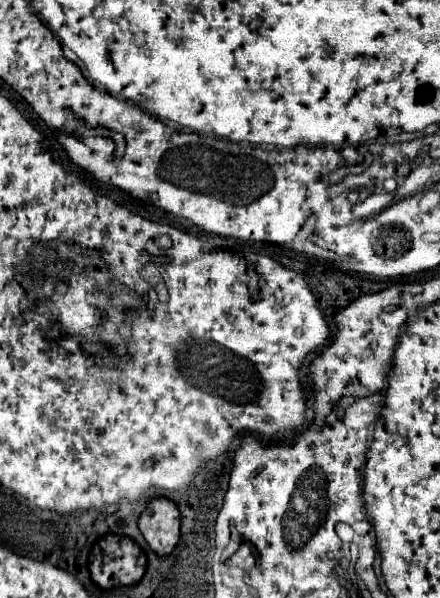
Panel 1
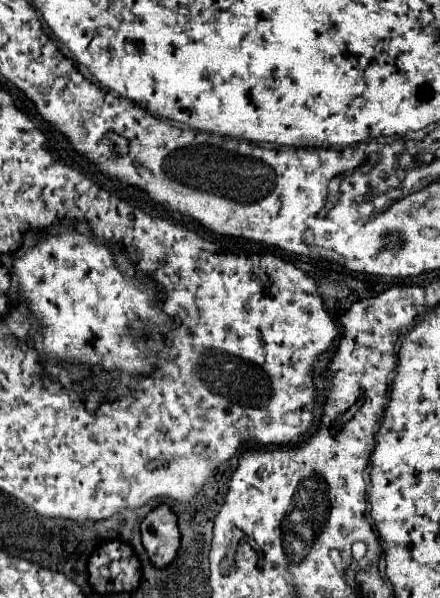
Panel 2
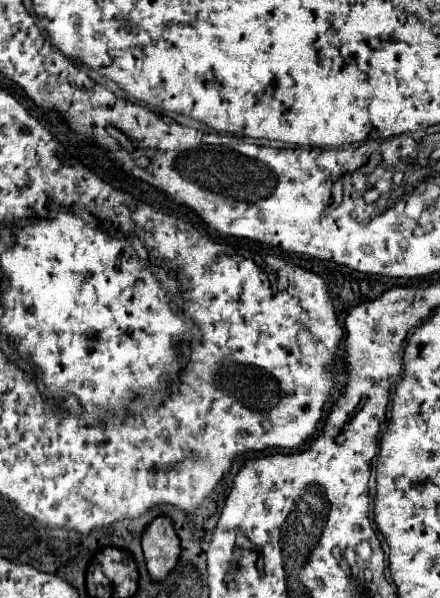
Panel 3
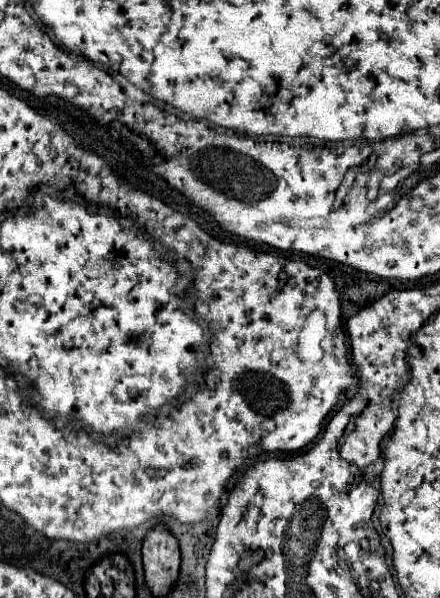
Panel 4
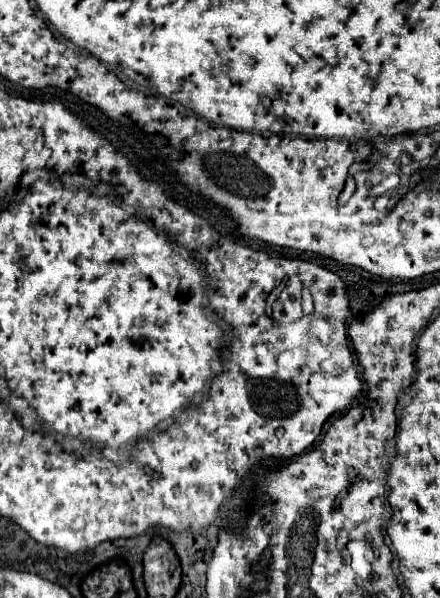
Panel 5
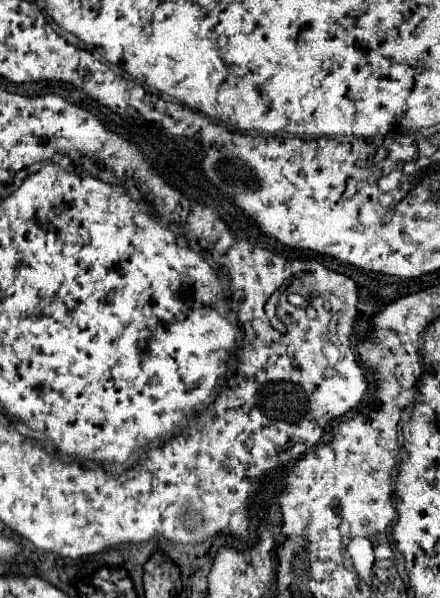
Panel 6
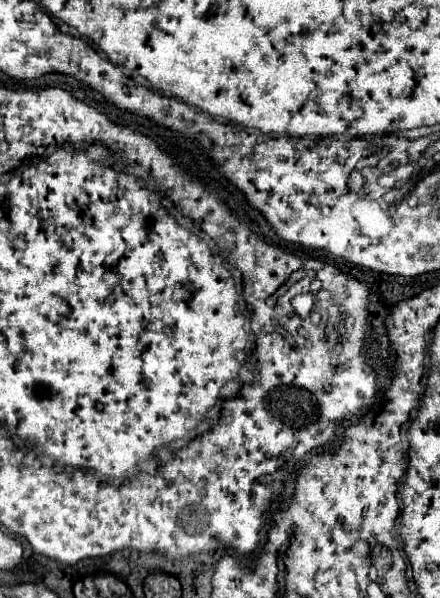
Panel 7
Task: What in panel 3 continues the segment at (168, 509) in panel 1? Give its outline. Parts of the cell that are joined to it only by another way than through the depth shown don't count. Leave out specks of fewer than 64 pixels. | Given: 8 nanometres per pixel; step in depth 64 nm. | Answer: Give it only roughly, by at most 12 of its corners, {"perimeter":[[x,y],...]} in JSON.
{"perimeter":[[158,516],[142,534],[148,574],[162,582],[178,564],[180,540]]}

